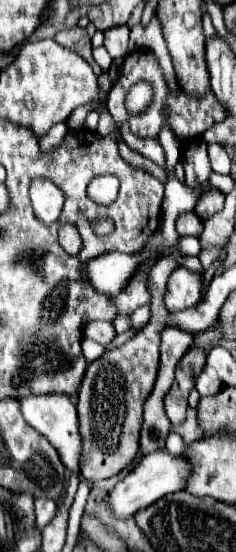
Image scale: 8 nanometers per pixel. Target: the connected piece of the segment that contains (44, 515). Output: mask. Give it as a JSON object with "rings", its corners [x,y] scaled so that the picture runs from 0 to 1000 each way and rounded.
{"rings":[[[161,902],[161,906],[144,909],[144,917],[153,917],[161,960],[178,960],[178,957],[220,942],[220,935],[237,931],[237,913],[229,913],[229,906],[212,906],[212,902]]]}

